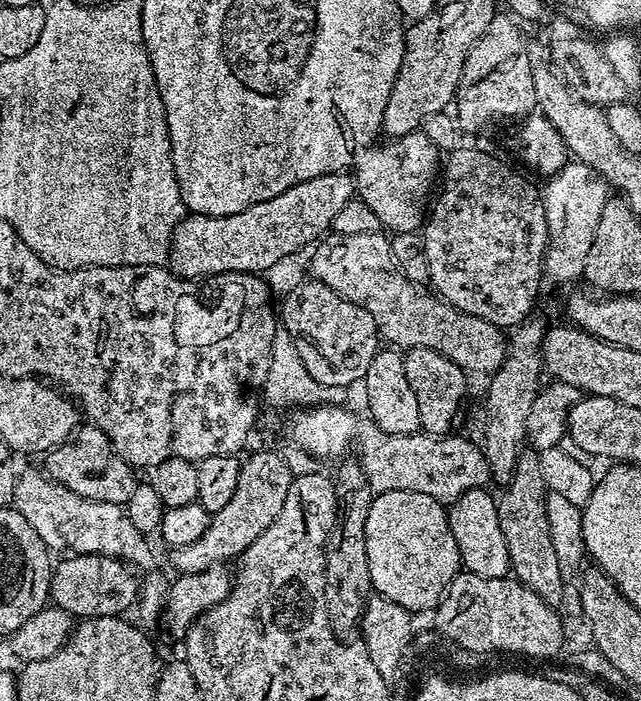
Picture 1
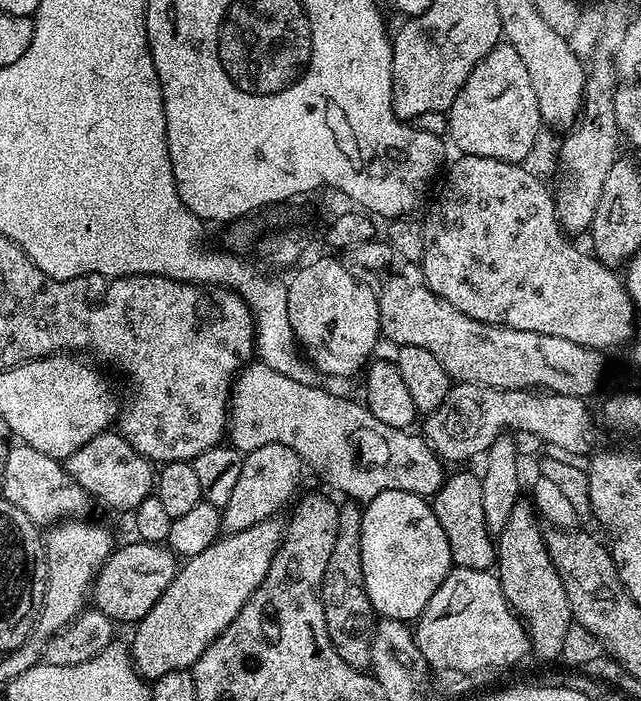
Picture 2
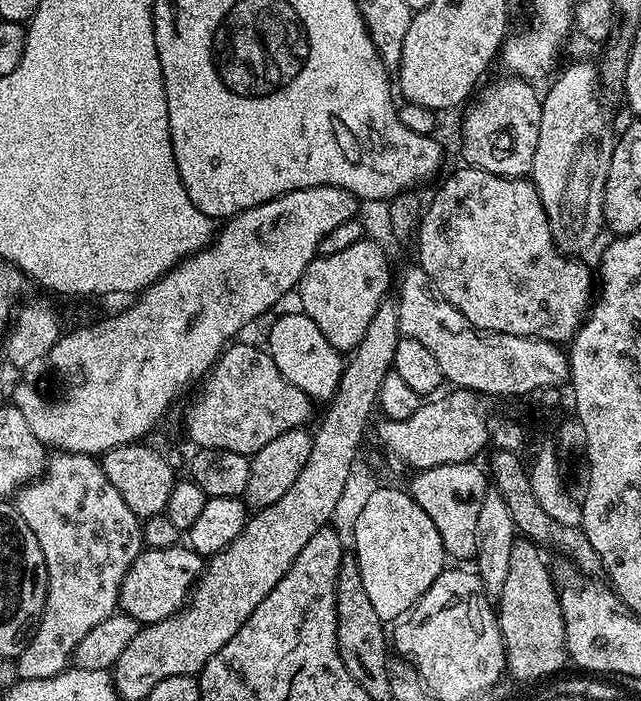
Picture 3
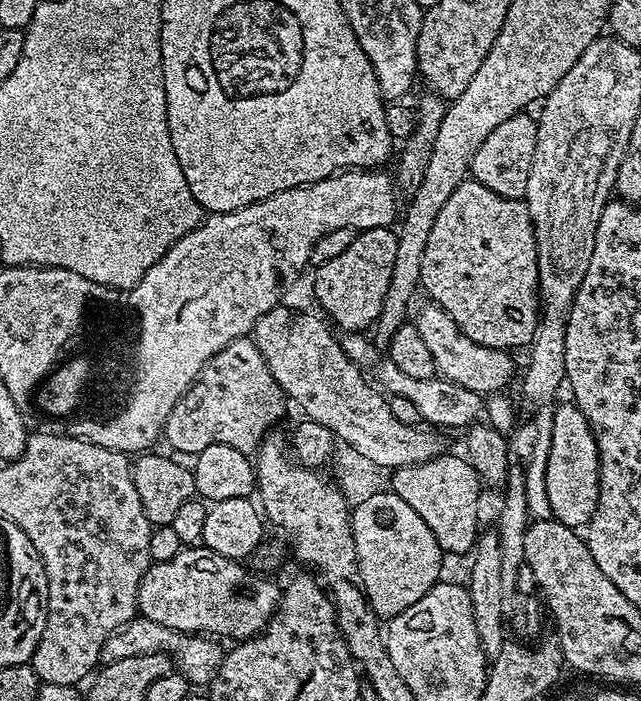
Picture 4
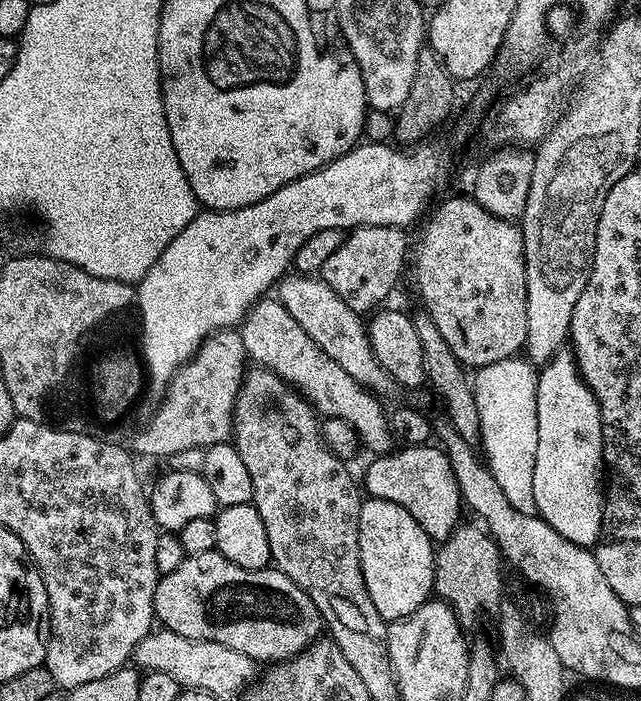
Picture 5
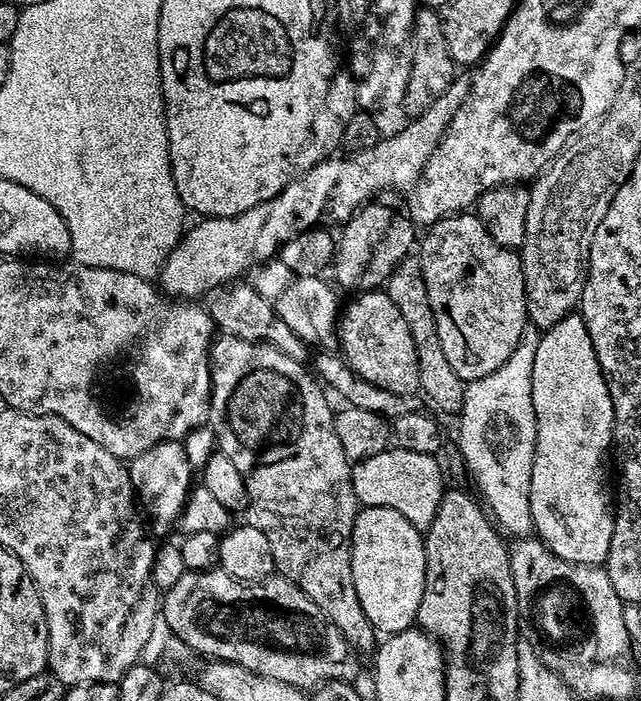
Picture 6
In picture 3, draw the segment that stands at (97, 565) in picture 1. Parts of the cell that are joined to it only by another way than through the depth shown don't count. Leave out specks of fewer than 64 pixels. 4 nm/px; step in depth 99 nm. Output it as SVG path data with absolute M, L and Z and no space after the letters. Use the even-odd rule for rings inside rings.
M187 546L144 548L138 558L134 558L130 570L126 570L126 578L122 578L119 611L134 618L141 626L170 618L170 614L184 607L205 563L205 557Z

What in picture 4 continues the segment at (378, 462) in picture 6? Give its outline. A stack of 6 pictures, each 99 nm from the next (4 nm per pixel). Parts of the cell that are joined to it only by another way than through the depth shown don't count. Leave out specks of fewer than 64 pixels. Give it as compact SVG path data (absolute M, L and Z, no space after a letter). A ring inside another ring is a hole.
M441 454L433 460L427 460L421 464L411 464L410 466L402 466L395 469L390 476L390 481L392 480L390 491L398 494L398 498L402 498L402 502L406 502L406 506L411 506L414 514L418 514L418 518L422 518L422 522L426 522L426 526L430 526L430 534L434 534L441 553L448 554L448 552L453 552L454 555L460 556L463 552L464 555L471 553L476 544L478 529L481 527L479 524L482 485L463 455L448 455Z

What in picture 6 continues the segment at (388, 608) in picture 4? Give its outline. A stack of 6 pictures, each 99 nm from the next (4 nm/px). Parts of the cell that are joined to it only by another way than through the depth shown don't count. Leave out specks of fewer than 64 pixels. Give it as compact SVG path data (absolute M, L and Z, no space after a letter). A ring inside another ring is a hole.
M361 507L356 513L352 531L354 586L358 590L358 598L362 602L362 608L366 610L366 616L370 618L373 628L381 633L391 634L413 627L418 606L422 602L424 579L428 570L424 542L421 529L413 526L402 514L398 514L398 510Z

